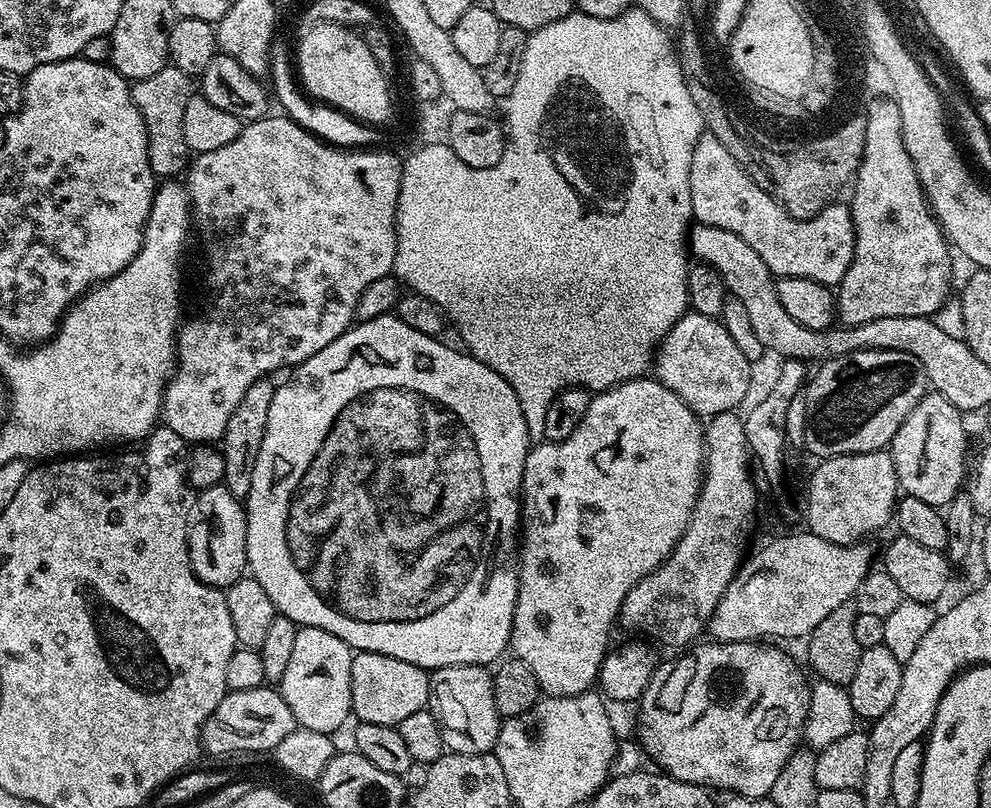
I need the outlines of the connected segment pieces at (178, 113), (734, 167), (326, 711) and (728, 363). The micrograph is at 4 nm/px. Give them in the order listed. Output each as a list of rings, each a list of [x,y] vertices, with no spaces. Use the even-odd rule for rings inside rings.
[[[171,66],[150,74],[150,78],[131,81],[134,106],[142,114],[148,139],[148,165],[158,178],[176,178],[185,171],[190,163],[190,153],[186,138],[182,135],[182,118],[186,114],[186,102],[194,94],[193,77],[182,74],[182,70]]]
[[[705,130],[694,146],[694,156],[690,158],[690,206],[696,224],[718,226],[718,230],[730,230],[738,234],[766,262],[773,277],[810,278],[819,284],[838,286],[850,270],[854,258],[854,222],[852,209],[847,203],[833,202],[825,206],[817,216],[799,220],[792,217],[773,197],[755,183],[748,168],[739,164],[728,144],[724,145],[712,130]]]
[[[297,627],[294,651],[286,674],[278,681],[280,697],[290,706],[297,725],[306,730],[336,734],[352,716],[350,698],[350,666],[354,652],[342,638],[317,628]]]
[[[691,310],[674,322],[671,330],[664,335],[654,357],[655,379],[659,380],[662,386],[666,386],[666,390],[674,390],[674,394],[678,394],[678,398],[682,398],[682,402],[686,402],[686,406],[690,406],[690,410],[701,418],[711,418],[739,409],[739,404],[747,398],[748,391],[752,388],[752,368],[753,361],[748,360],[742,350],[738,350],[734,338],[726,334],[726,326],[720,323],[717,317]]]

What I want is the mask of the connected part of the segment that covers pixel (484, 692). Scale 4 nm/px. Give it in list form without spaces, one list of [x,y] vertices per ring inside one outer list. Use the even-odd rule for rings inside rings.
[[[459,664],[435,669],[428,677],[428,708],[440,727],[444,747],[458,754],[492,752],[502,717],[494,706],[492,672],[482,664]]]

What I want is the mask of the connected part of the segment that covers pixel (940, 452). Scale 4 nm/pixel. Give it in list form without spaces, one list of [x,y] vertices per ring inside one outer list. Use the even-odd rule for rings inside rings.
[[[930,390],[922,402],[910,410],[910,418],[898,426],[898,434],[894,434],[890,451],[897,485],[907,495],[922,498],[922,502],[943,509],[965,487],[970,460],[968,464],[968,432],[964,429],[963,419],[965,417],[960,409],[941,392]]]

